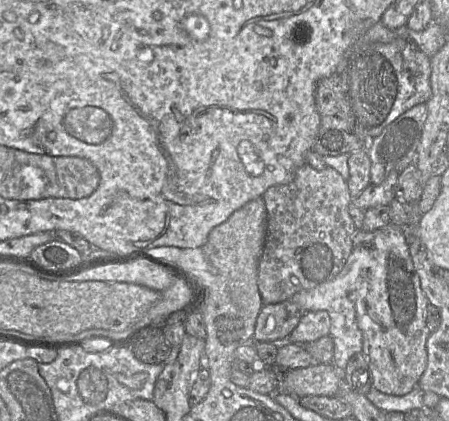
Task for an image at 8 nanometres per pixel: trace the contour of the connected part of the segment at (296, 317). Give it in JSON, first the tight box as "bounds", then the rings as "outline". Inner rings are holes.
{"bounds":[253,301,305,344],"outline":[[[290,301],[263,305],[257,316],[253,342],[280,344],[287,341],[305,313]]]}

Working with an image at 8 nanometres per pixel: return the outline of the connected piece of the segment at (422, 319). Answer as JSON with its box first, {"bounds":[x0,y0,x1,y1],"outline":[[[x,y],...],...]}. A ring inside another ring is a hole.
{"bounds":[354,223,431,396],"outline":[[[389,223],[377,230],[372,245],[373,266],[359,279],[354,290],[356,321],[363,334],[362,353],[372,375],[372,387],[382,393],[403,396],[417,387],[427,366],[427,340],[431,334],[426,324],[429,301],[423,293],[407,240],[407,230]]]}

